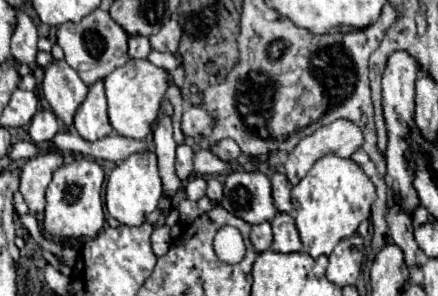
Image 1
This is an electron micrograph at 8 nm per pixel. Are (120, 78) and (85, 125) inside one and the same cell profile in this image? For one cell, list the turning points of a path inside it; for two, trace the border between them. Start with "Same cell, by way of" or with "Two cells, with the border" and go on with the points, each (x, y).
Two cells, with the border (103, 81), (105, 95), (107, 98), (108, 118), (110, 124), (112, 125), (114, 133)

